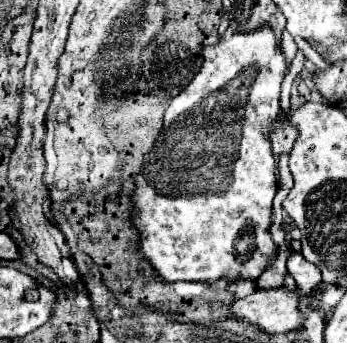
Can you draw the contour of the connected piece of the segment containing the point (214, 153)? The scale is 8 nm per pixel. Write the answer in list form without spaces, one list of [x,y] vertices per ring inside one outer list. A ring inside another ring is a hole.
[[[265,22],[249,32],[237,32],[229,40],[219,40],[215,46],[207,46],[203,50],[203,66],[199,74],[191,80],[191,84],[171,100],[169,108],[165,110],[165,124],[163,130],[153,146],[153,150],[145,156],[141,170],[137,172],[137,188],[133,196],[135,204],[135,218],[133,226],[141,232],[141,252],[143,256],[151,262],[151,266],[159,272],[159,276],[165,282],[177,282],[177,280],[191,280],[191,282],[217,282],[221,278],[259,278],[261,272],[267,266],[269,256],[275,252],[275,242],[271,234],[267,232],[269,228],[269,218],[271,218],[271,202],[277,192],[277,178],[275,178],[275,156],[269,146],[269,132],[277,120],[279,108],[279,88],[287,72],[287,58],[283,54],[283,48],[279,46],[273,28]]]

